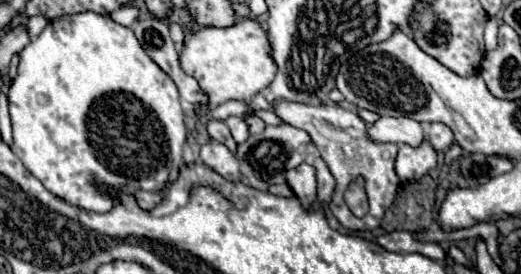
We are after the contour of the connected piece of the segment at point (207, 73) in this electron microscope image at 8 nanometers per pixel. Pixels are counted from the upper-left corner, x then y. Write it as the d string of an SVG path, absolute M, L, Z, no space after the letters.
M242 17L232 27L196 29L180 51L180 63L182 69L200 83L200 89L208 95L210 107L230 99L246 101L268 87L268 83L276 77L276 63L272 59L268 33L254 17Z

